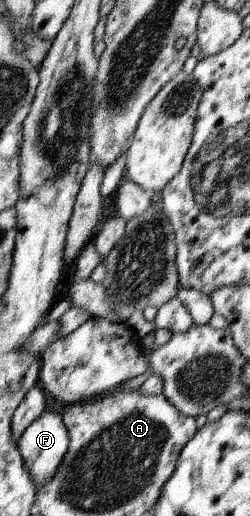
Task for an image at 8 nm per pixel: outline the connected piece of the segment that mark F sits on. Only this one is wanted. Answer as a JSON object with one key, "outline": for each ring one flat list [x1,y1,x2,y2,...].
{"outline":[[47,411,21,434,17,445,39,489,53,480,68,452,69,444,69,434,63,418]]}

